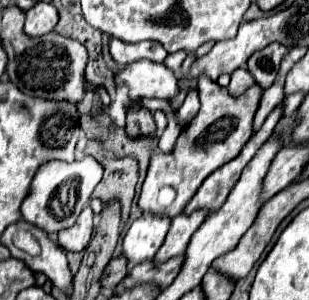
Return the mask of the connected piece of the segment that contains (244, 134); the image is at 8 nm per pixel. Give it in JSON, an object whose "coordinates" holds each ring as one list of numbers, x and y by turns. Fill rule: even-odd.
{"coordinates":[[207,77,199,79,199,99,201,99,201,109,197,117,181,131,173,153,165,155,157,151,151,159,149,173,145,177,141,197,139,197,139,207,145,213,163,213,169,217,175,217,183,211,187,205,189,197,195,195,195,189,207,179,207,173,215,171,219,165,229,163,239,155,243,145,251,139,253,135,253,117,255,109,259,107,259,97,263,89,255,83,249,87,241,97,231,97,227,89,219,87,217,83,211,83],[163,187,175,189,175,199,169,207,159,205,159,191]]}

